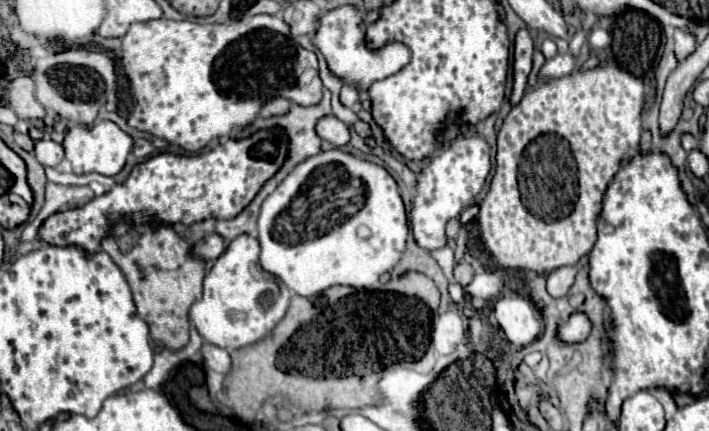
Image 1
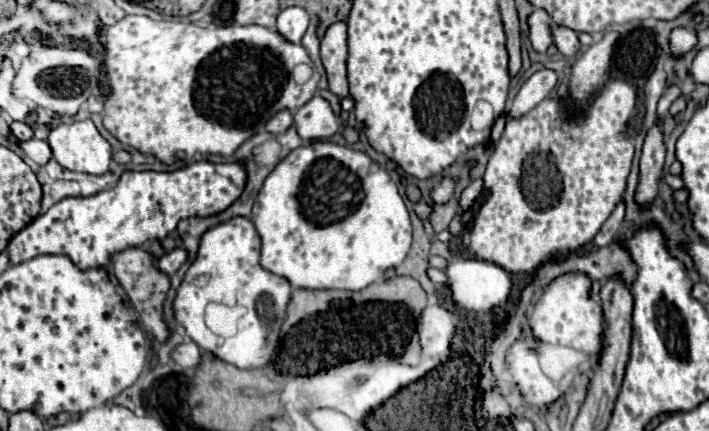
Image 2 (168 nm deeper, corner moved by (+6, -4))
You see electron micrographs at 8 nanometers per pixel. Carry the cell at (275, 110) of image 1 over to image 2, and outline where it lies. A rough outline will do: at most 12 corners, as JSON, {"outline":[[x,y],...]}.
{"outline":[[281,110],[265,124],[269,132],[281,134],[293,124],[293,114]]}

